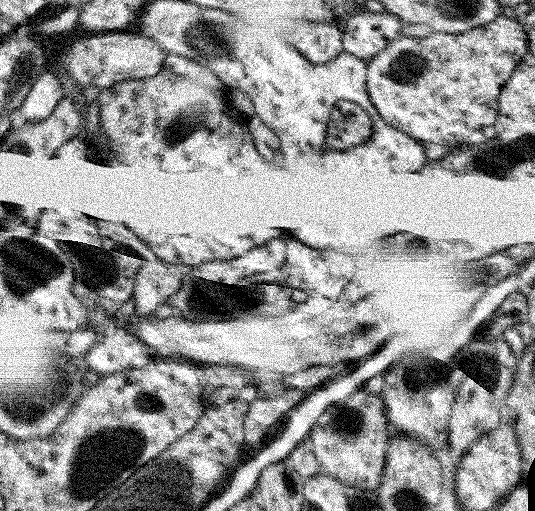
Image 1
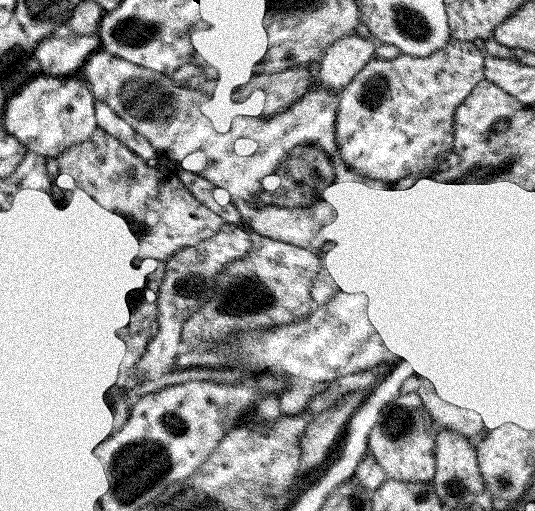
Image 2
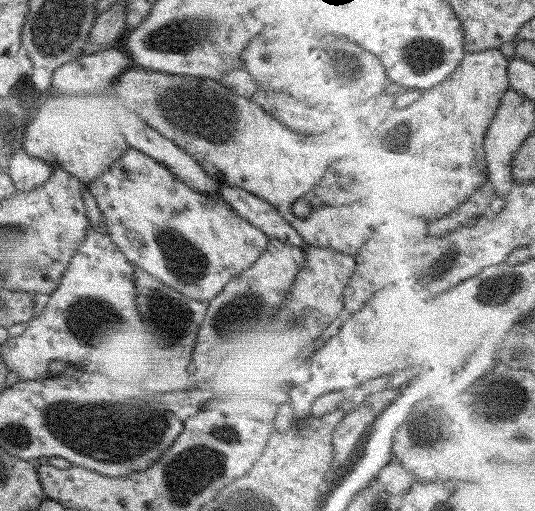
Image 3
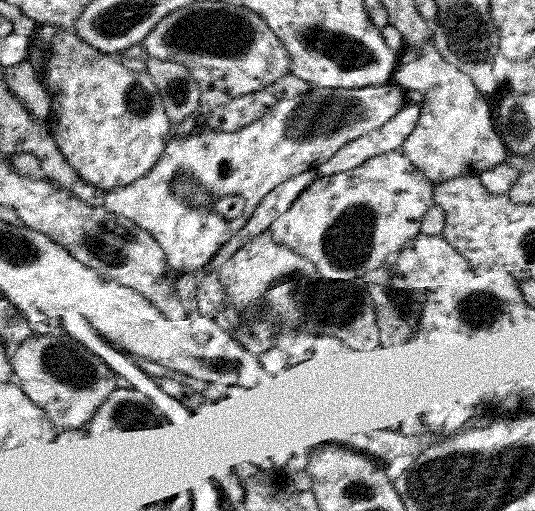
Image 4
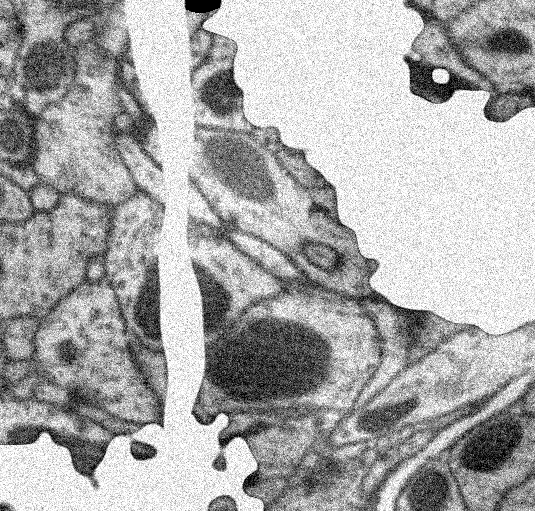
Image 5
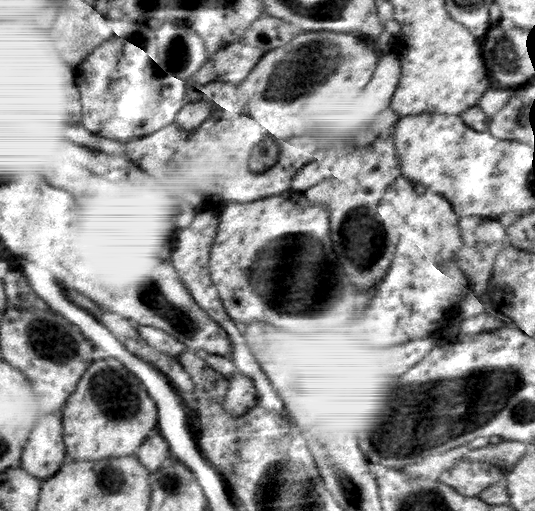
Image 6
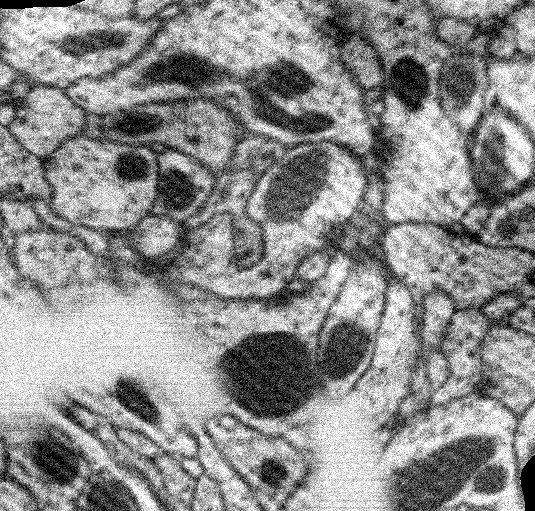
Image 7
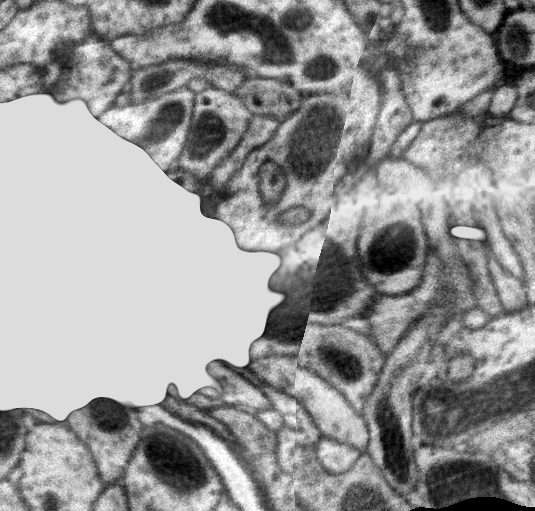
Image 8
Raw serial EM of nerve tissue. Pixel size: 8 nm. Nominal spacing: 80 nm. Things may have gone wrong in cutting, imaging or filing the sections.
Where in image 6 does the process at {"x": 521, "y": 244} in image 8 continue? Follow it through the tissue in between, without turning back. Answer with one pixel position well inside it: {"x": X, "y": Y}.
{"x": 483, "y": 238}

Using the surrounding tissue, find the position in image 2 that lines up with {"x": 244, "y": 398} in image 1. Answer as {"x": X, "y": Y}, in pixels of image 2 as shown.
{"x": 290, "y": 418}

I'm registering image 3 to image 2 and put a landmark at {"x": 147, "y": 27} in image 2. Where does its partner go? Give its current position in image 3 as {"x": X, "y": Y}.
{"x": 179, "y": 29}

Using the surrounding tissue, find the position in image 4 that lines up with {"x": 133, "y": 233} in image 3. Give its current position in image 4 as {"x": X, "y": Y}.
{"x": 399, "y": 218}

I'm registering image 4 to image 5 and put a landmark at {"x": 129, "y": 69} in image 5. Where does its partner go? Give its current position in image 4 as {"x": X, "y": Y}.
{"x": 390, "y": 39}

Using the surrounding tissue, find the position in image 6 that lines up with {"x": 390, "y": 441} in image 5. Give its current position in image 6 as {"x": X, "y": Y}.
{"x": 171, "y": 346}

